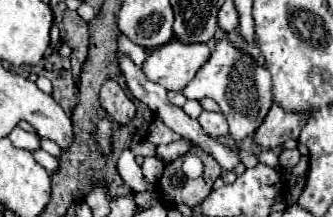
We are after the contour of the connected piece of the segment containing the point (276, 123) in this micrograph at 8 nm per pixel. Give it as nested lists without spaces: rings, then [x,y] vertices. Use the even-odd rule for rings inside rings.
[[[272,105],[272,109],[264,117],[260,129],[256,129],[252,139],[264,149],[278,149],[280,143],[288,139],[298,139],[304,123],[306,113],[286,113],[278,105]]]

